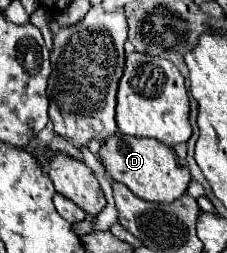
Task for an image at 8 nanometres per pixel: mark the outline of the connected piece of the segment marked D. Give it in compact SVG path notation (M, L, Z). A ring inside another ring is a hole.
M116 133L106 143L102 143L100 155L110 177L128 185L132 193L142 197L144 201L172 203L186 191L190 183L190 169L176 155L176 151L150 137L126 137L122 133Z

